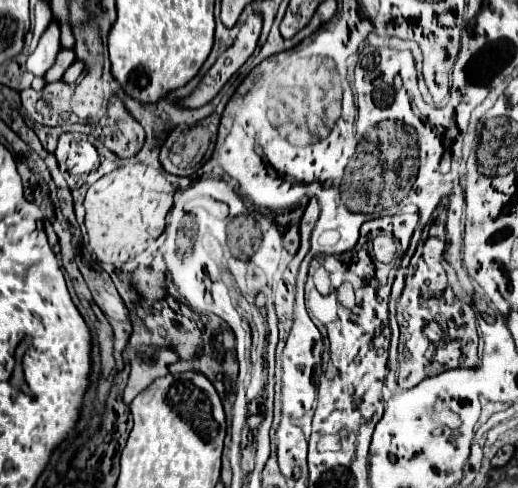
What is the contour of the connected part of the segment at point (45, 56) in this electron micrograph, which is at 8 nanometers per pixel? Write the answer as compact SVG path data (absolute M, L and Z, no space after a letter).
M52 20L52 24L42 34L36 50L28 56L28 72L34 76L44 76L48 68L52 68L56 54L62 50L60 46L60 24Z

